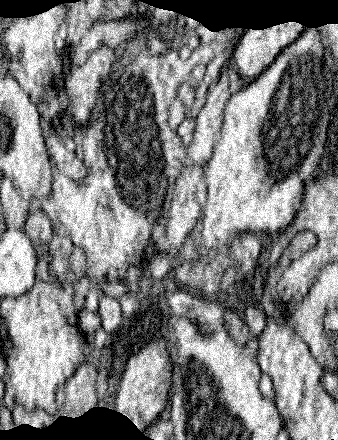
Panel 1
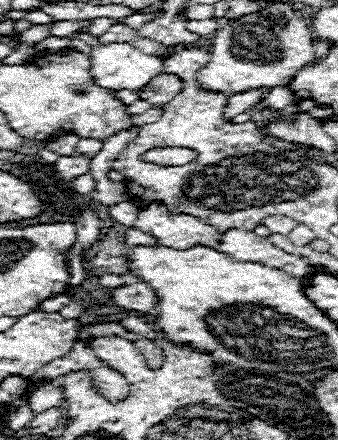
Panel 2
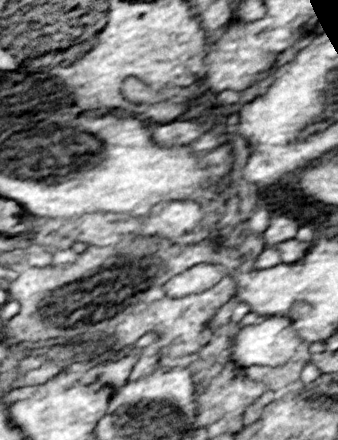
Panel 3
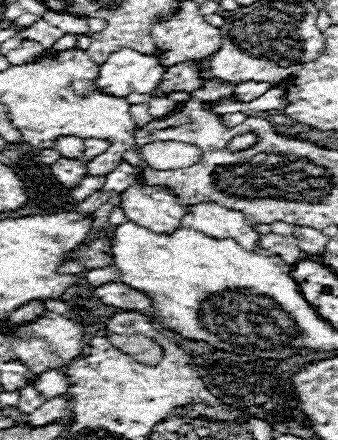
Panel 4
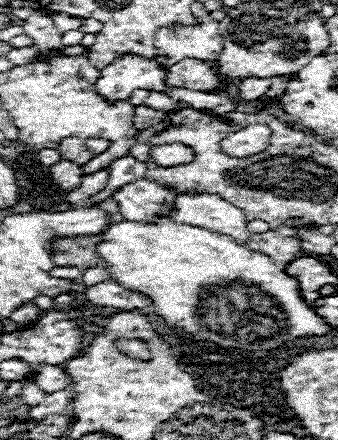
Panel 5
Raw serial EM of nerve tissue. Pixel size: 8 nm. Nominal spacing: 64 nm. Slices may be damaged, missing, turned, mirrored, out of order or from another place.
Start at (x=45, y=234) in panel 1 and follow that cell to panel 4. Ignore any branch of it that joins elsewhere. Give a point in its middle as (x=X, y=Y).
(x=185, y=76)

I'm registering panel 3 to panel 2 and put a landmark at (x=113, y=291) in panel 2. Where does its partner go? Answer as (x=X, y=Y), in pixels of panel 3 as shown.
(x=194, y=133)

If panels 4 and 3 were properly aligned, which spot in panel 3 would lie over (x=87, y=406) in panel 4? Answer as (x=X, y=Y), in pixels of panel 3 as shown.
(x=174, y=17)

